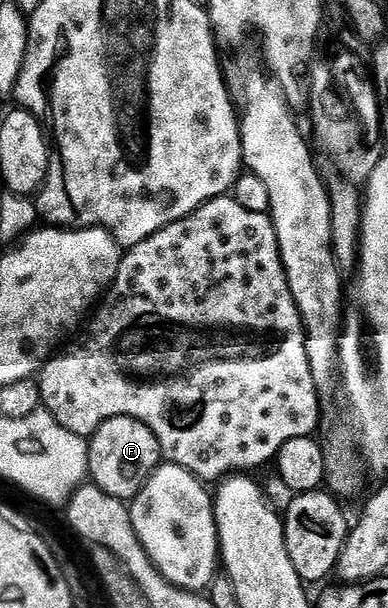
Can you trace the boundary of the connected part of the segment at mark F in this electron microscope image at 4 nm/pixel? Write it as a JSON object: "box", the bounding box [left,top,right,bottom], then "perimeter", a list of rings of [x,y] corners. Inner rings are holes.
{"box":[87,417,160,503],"perimeter":[[[132,417],[109,419],[89,439],[87,471],[90,480],[98,489],[113,495],[118,501],[127,503],[135,498],[160,464],[158,439],[153,431],[149,431],[149,427],[145,427],[145,423]]]}

